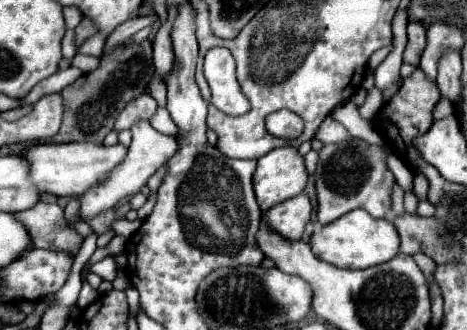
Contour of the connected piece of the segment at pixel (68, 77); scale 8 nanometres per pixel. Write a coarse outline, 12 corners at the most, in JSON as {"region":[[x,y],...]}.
{"region":[[62,69],[40,83],[22,101],[32,105],[48,93],[60,93],[84,71]]}

